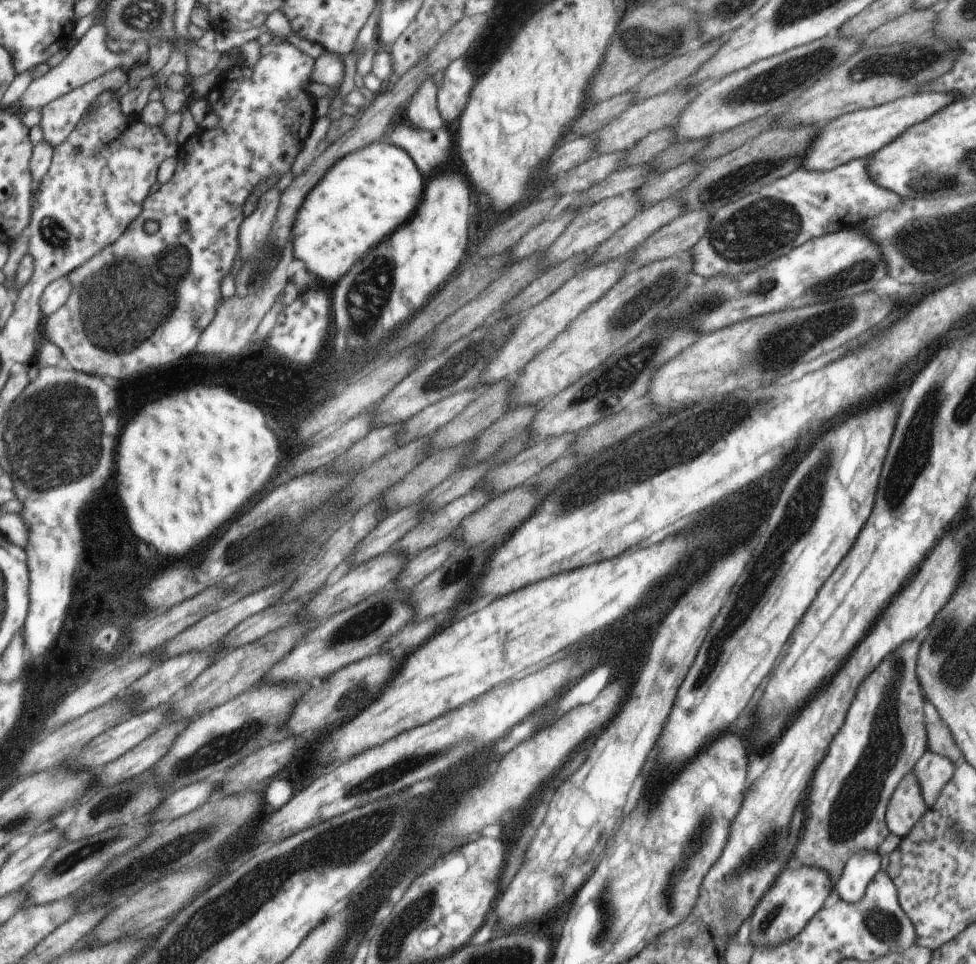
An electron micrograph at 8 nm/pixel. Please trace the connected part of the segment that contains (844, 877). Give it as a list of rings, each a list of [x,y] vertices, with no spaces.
[[[865,852],[853,854],[844,867],[840,880],[833,887],[839,898],[847,904],[855,904],[863,898],[863,892],[867,884],[880,870],[881,858],[877,852]]]

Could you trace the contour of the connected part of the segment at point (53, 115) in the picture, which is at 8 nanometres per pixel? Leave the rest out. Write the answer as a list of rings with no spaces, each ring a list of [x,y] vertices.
[[[117,69],[47,104],[42,109],[39,124],[44,133],[44,141],[54,148],[68,141],[79,125],[79,117],[93,106],[93,102],[97,102],[97,98],[101,98],[101,94],[108,93],[109,90],[118,90],[123,84],[127,84],[127,80],[127,72]]]

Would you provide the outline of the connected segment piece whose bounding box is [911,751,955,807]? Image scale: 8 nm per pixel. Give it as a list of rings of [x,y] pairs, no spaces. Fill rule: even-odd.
[[[930,751],[916,763],[911,773],[917,780],[923,803],[931,807],[937,802],[942,790],[952,779],[955,769],[953,763],[945,756]]]

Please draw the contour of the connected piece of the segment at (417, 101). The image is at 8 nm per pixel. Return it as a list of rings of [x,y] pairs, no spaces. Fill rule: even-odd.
[[[432,78],[423,80],[417,86],[415,94],[411,96],[401,113],[408,125],[419,130],[437,130],[445,125],[437,112],[436,87]]]

